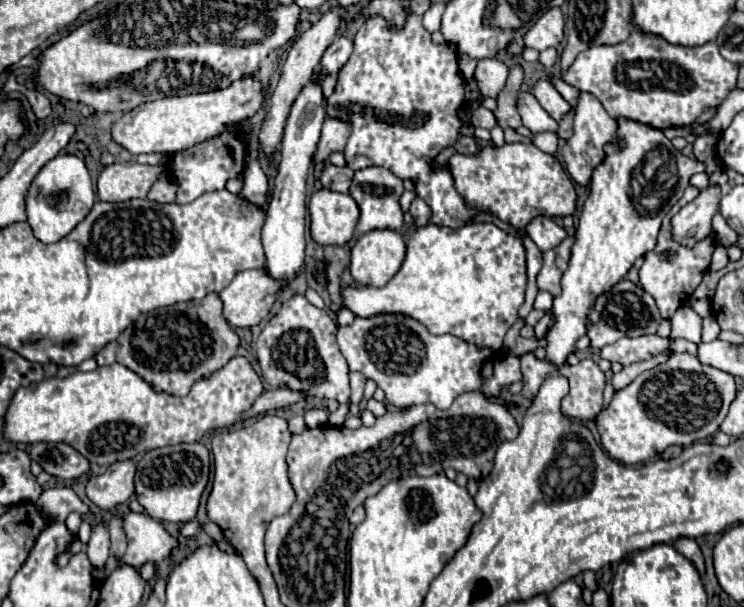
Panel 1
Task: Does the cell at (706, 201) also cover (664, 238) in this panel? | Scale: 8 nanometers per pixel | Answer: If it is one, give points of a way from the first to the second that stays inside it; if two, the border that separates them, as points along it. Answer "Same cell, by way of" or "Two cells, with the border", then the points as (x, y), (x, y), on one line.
Two cells, with the border (671, 224), (672, 237), (674, 237), (675, 242), (688, 249), (693, 249), (696, 245), (700, 244), (700, 241), (706, 241), (708, 237), (712, 237)

